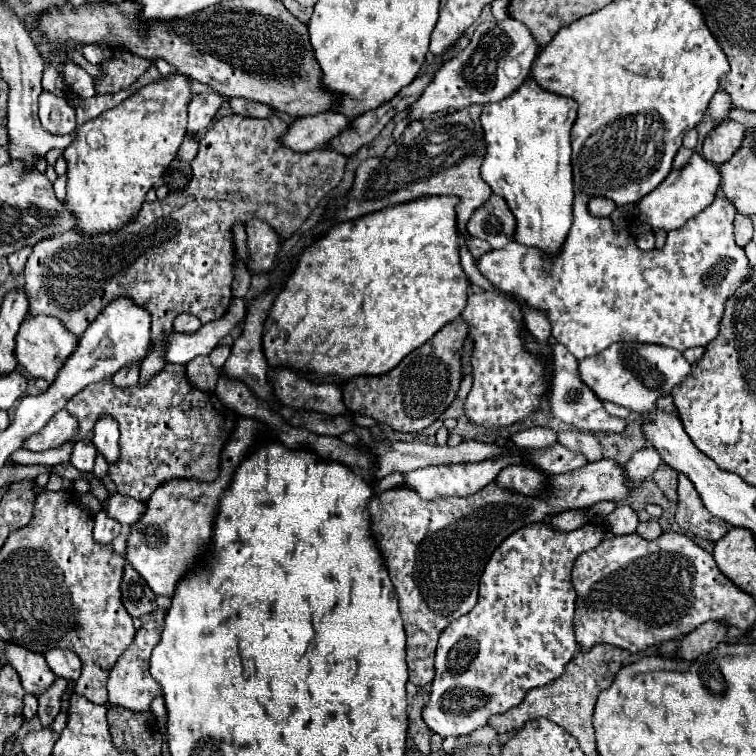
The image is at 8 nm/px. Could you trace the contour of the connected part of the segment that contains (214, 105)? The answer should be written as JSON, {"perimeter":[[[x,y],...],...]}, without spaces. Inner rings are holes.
{"perimeter":[[[215,92],[209,94],[195,94],[189,102],[189,122],[187,122],[187,134],[197,134],[199,130],[207,128],[215,112],[219,110],[223,98]]]}

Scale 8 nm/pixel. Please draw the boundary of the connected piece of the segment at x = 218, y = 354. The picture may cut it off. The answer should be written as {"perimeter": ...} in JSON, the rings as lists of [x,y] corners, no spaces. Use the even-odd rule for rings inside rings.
{"perimeter":[[[217,346],[211,354],[209,354],[209,358],[211,358],[211,364],[215,366],[215,368],[223,368],[223,364],[225,364],[225,360],[229,358],[229,346]]]}

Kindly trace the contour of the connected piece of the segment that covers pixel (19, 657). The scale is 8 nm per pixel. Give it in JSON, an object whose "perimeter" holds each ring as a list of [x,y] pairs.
{"perimeter":[[[7,644],[5,646],[5,656],[7,656],[9,666],[13,666],[17,670],[25,692],[31,692],[31,694],[39,696],[55,680],[55,676],[49,670],[43,654],[31,652],[31,650],[27,650],[23,646],[17,646],[17,644]]]}

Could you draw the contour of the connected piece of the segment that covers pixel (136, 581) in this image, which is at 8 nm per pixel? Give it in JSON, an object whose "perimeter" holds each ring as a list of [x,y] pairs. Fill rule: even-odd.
{"perimeter":[[[129,562],[125,564],[125,574],[121,582],[121,596],[123,596],[123,606],[133,618],[139,618],[143,614],[149,614],[157,608],[155,594],[153,590],[137,576],[135,568],[129,568]]]}

